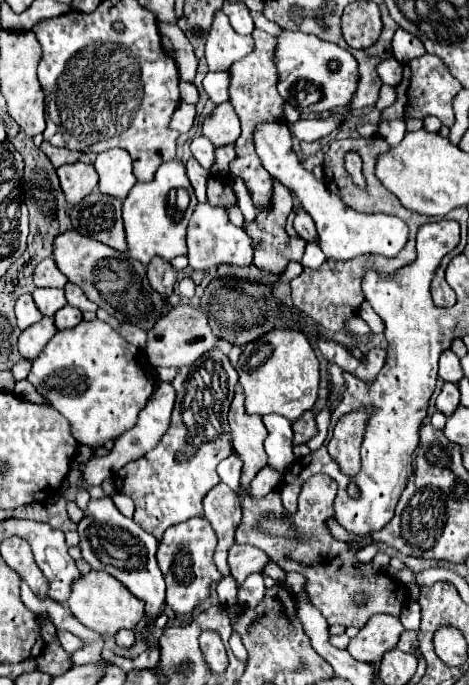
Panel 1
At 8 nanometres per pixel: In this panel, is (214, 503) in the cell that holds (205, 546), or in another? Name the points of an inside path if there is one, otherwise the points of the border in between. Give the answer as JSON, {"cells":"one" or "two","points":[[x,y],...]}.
{"cells":"two","points":[[204,518],[209,520],[218,539],[218,545],[214,552],[214,562],[217,569],[222,573],[222,577]]}

